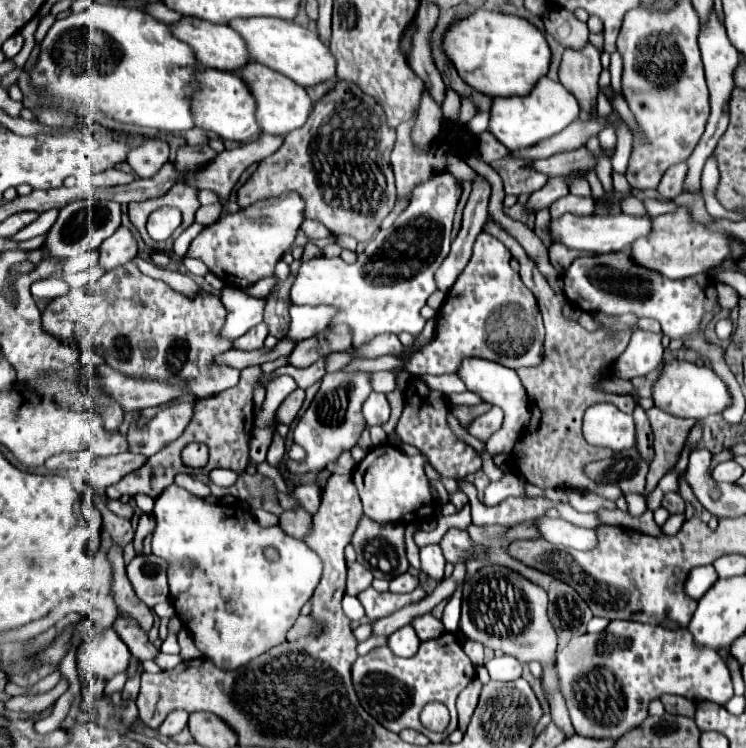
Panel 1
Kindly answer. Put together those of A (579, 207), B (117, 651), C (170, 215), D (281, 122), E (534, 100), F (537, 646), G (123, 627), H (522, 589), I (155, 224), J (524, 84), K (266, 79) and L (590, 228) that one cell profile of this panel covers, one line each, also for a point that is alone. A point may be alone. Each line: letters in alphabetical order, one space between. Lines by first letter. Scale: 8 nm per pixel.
A
B
C I
D K
E
F H
G
J
L

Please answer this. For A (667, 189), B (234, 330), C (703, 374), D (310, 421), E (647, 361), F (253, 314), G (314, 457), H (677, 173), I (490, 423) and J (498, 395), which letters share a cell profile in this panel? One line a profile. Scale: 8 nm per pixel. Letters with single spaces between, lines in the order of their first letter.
A H
B F
C
D G
E
I
J

